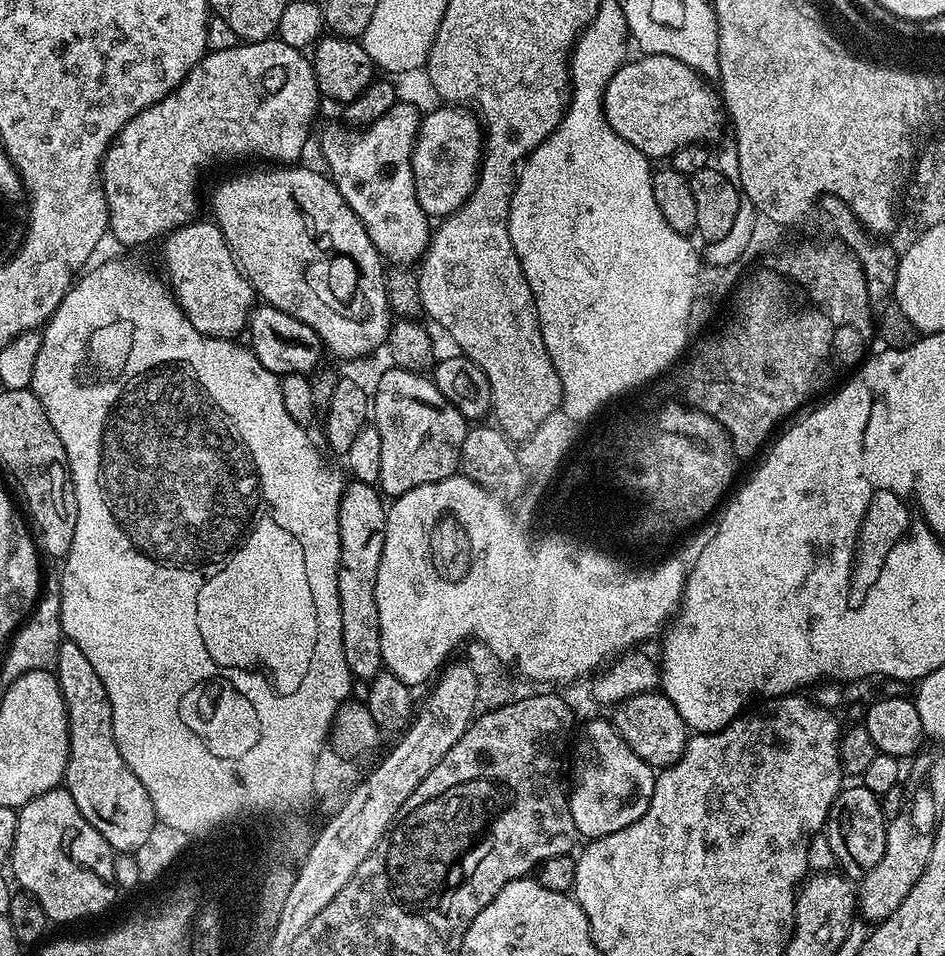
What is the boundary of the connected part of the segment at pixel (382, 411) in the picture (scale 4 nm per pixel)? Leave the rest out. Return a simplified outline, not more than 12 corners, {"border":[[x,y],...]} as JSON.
{"border":[[386,370],[371,397],[378,488],[457,475],[470,424],[427,375]]}

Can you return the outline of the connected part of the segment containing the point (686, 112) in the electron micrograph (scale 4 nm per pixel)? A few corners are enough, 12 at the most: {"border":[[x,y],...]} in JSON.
{"border":[[632,58],[604,91],[608,124],[649,158],[726,120],[705,77]]}

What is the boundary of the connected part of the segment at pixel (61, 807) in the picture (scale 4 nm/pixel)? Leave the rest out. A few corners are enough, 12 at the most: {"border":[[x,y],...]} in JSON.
{"border":[[63,786],[16,813],[10,869],[49,921],[118,893],[117,853]]}

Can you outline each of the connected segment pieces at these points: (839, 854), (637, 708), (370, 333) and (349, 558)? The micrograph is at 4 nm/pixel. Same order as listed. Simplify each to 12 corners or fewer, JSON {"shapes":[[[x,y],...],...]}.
{"shapes":[[[841,787],[826,835],[839,871],[859,882],[886,846],[881,797]],[[667,696],[615,705],[616,732],[652,769],[682,758],[690,729]],[[268,166],[211,219],[265,304],[344,360],[385,343],[386,264],[323,171]],[[352,482],[340,499],[342,648],[357,681],[384,662],[376,575],[385,501]]]}

